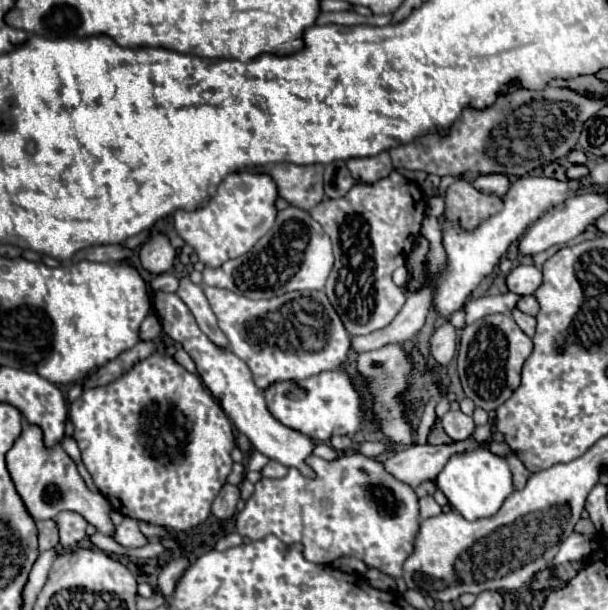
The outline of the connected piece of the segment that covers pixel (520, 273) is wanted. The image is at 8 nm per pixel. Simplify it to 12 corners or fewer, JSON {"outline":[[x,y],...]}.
{"outline":[[517,266],[507,286],[519,296],[533,296],[543,284],[537,266]]}

